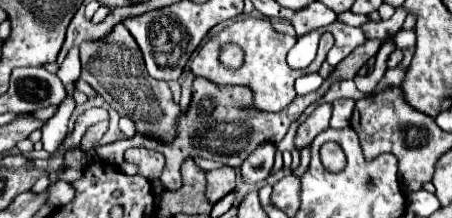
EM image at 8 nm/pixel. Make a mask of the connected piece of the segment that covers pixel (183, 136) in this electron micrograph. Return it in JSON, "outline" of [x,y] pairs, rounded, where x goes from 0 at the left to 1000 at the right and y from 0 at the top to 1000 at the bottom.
{"outline":[[[810,183],[801,211],[792,211],[770,266],[761,266],[743,321],[730,339],[726,367],[717,367],[712,404],[677,431],[677,440],[659,440],[628,514],[571,514],[558,495],[558,422],[544,394],[473,394],[469,376],[451,367],[451,358],[429,358],[425,376],[425,459],[420,486],[407,523],[398,523],[398,560],[389,560],[389,633],[381,651],[354,651],[345,633],[327,633],[319,615],[301,615],[296,633],[263,642],[237,665],[217,670],[212,706],[243,752],[265,761],[274,743],[274,702],[283,679],[336,679],[363,706],[367,725],[367,761],[363,789],[354,798],[354,835],[363,872],[398,872],[403,862],[403,807],[398,807],[398,761],[407,734],[416,725],[460,725],[460,734],[478,734],[491,743],[496,761],[513,761],[527,771],[535,761],[540,725],[549,716],[549,697],[558,697],[571,661],[584,651],[584,624],[597,624],[597,606],[611,606],[611,587],[642,587],[642,569],[650,550],[659,550],[659,532],[704,450],[712,450],[726,404],[748,376],[748,367],[770,367],[783,358],[788,330],[819,275],[832,257],[832,239],[841,229],[845,183]]]}

